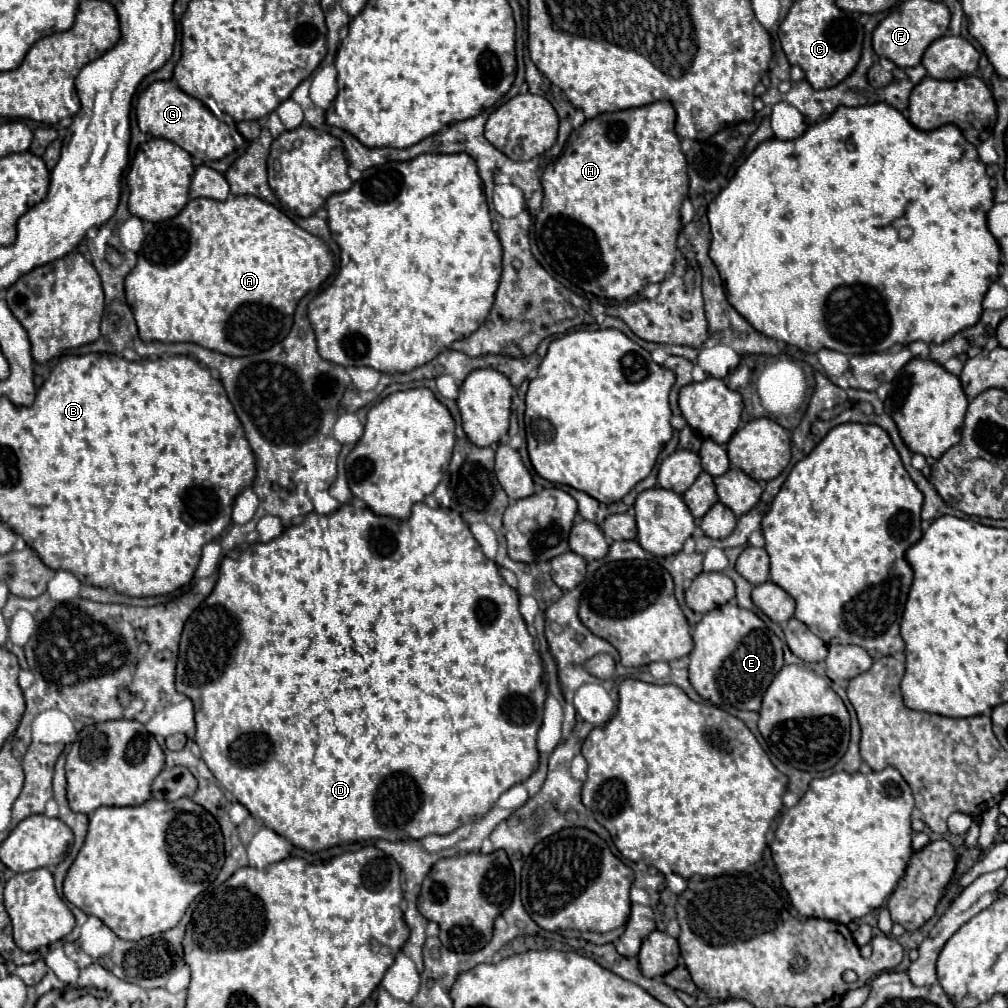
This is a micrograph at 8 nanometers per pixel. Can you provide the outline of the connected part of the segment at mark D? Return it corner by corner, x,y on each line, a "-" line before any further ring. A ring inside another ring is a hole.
346,503
342,505
336,513
330,515
318,515
318,513
308,513
300,525
290,525
284,529
284,533
268,543
254,543
250,545
244,553
240,553
238,559
224,557
218,573
218,581
214,591
204,599
204,603
190,615
186,621
182,641
180,641
180,657
178,657
178,667
176,667
176,689
190,697
194,703
196,711
196,743
200,747
202,759
208,765
208,769
214,773
218,779
220,787
226,789
240,801
256,819
262,819
264,825
282,837
286,837
292,845
306,849
310,853
322,851
328,847
334,847
338,843
348,843
348,841
370,841
370,839
386,839
386,841
404,841
404,839
422,839
426,835
448,835
454,829
458,829
464,823
474,821
476,817
486,815
498,797
508,791
512,785
526,781
534,767
538,765
538,749
536,749
536,733
542,725
542,711
544,711
544,701
546,701
546,689
542,687
542,661
538,651
534,649
534,639
526,629
526,623
518,611
518,593
512,589
504,577
498,571
498,565
494,561
488,561
480,549
476,539
472,537
468,525
462,521
462,517
450,509
432,509
426,503
416,503
412,507
412,515
408,521
392,519
392,517
382,517
374,515
368,509
356,509
354,505

